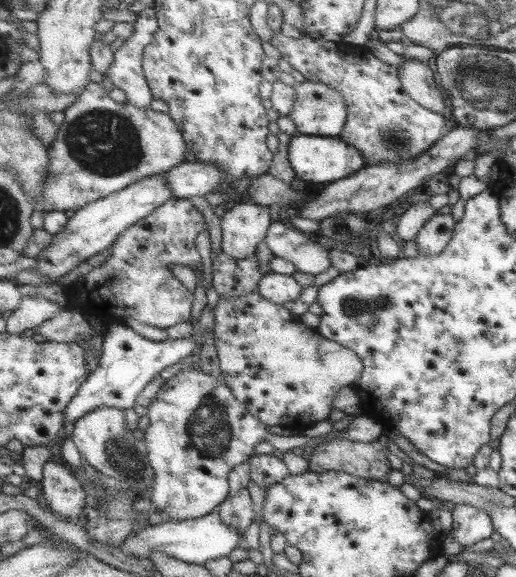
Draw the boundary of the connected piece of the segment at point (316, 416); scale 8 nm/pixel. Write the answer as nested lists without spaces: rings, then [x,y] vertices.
[[[260,291],[241,298],[221,298],[214,314],[215,341],[225,380],[247,409],[269,427],[297,431],[332,419],[337,412],[333,406],[337,394],[345,386],[352,387],[365,372],[365,364],[357,352],[327,339],[318,329],[305,324],[303,315],[295,316],[285,306],[267,300]]]

